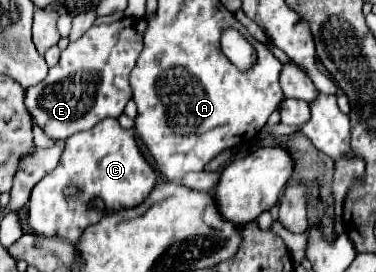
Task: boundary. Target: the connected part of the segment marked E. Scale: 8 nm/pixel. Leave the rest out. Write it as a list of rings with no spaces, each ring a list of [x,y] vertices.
[[[125,17],[115,23],[93,25],[81,39],[61,51],[61,59],[47,77],[25,91],[25,107],[33,121],[53,141],[87,131],[105,117],[119,117],[131,99],[129,73],[143,47],[145,19]]]

